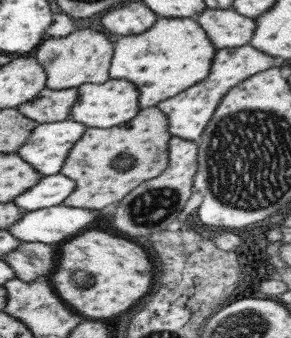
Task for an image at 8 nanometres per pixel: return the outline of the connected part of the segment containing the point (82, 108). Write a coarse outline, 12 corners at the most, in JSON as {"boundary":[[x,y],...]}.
{"boundary":[[127,80],[83,84],[69,118],[89,128],[124,124],[139,112]]}

